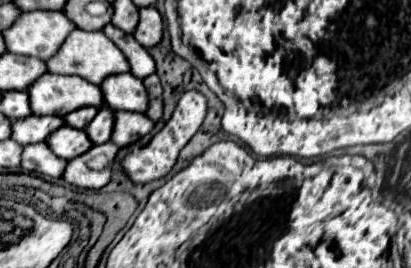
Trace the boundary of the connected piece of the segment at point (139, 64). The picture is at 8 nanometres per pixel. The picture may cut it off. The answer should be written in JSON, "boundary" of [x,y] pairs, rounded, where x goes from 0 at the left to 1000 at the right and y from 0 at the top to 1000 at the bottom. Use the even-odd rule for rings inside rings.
{"boundary":[[[263,90],[263,97],[253,104],[253,127],[258,127],[268,149],[277,149],[277,157],[287,164],[287,179],[302,194],[302,209],[311,216],[311,231],[316,231],[316,246],[321,246],[316,269],[321,269],[331,291],[350,299],[350,291],[360,291],[365,276],[380,269],[375,216],[365,209],[365,194],[360,194],[350,172],[336,164],[336,149],[331,149],[321,127],[307,127],[307,119],[287,112],[287,104],[273,97],[273,90]]]}

